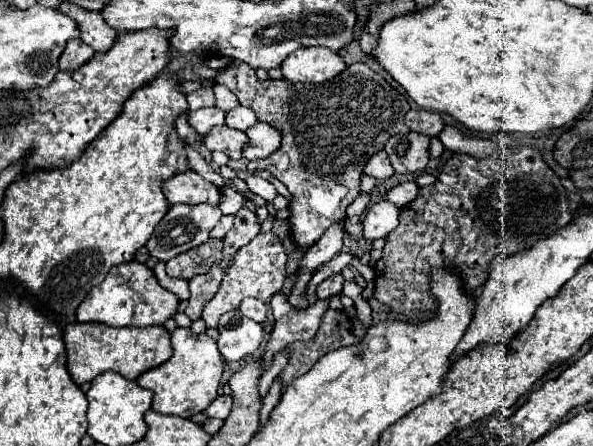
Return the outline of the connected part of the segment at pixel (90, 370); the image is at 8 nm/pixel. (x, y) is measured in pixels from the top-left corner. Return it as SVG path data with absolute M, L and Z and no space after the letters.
M68 324L64 330L64 344L68 350L68 372L76 384L92 382L98 374L114 370L128 380L136 380L142 372L160 366L172 356L170 332L164 326L146 328L110 328L106 324Z

